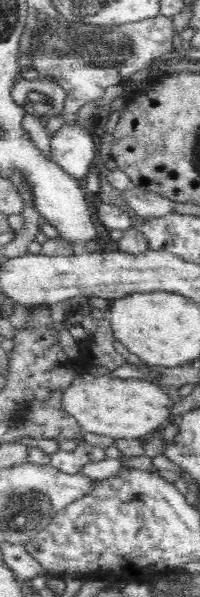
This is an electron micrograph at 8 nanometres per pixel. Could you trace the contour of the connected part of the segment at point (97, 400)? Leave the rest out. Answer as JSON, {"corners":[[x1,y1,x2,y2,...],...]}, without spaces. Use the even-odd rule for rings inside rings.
{"corners":[[91,370,77,377,62,399,63,409,77,420,84,433,109,436,113,440,147,437,167,422,175,403,166,390,153,381,97,376]]}

